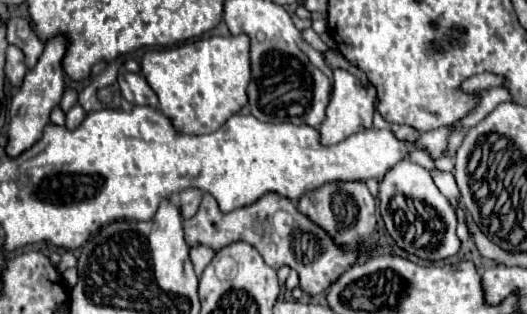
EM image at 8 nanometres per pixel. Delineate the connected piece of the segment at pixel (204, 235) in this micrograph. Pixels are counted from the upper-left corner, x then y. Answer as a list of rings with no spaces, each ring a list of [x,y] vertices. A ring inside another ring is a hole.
[[[205,194],[197,214],[193,218],[185,220],[183,228],[185,228],[185,242],[189,248],[203,244],[203,246],[209,246],[211,250],[219,252],[227,244],[239,242],[239,240],[255,246],[267,266],[271,266],[275,270],[279,270],[281,266],[289,266],[289,268],[297,270],[301,290],[307,294],[325,292],[347,268],[353,266],[353,262],[361,254],[361,250],[343,252],[337,246],[333,246],[333,240],[329,238],[329,234],[325,234],[319,226],[313,226],[313,222],[309,222],[309,218],[305,218],[293,202],[285,202],[285,198],[277,198],[277,194],[265,194],[265,198],[261,198],[261,202],[253,202],[253,206],[243,206],[241,210],[233,210],[229,214],[221,214],[221,210],[217,210],[217,202],[213,202],[213,198],[209,198],[209,194]],[[277,210],[285,210],[293,218],[291,234],[287,238],[279,236],[273,230],[273,214]]]

